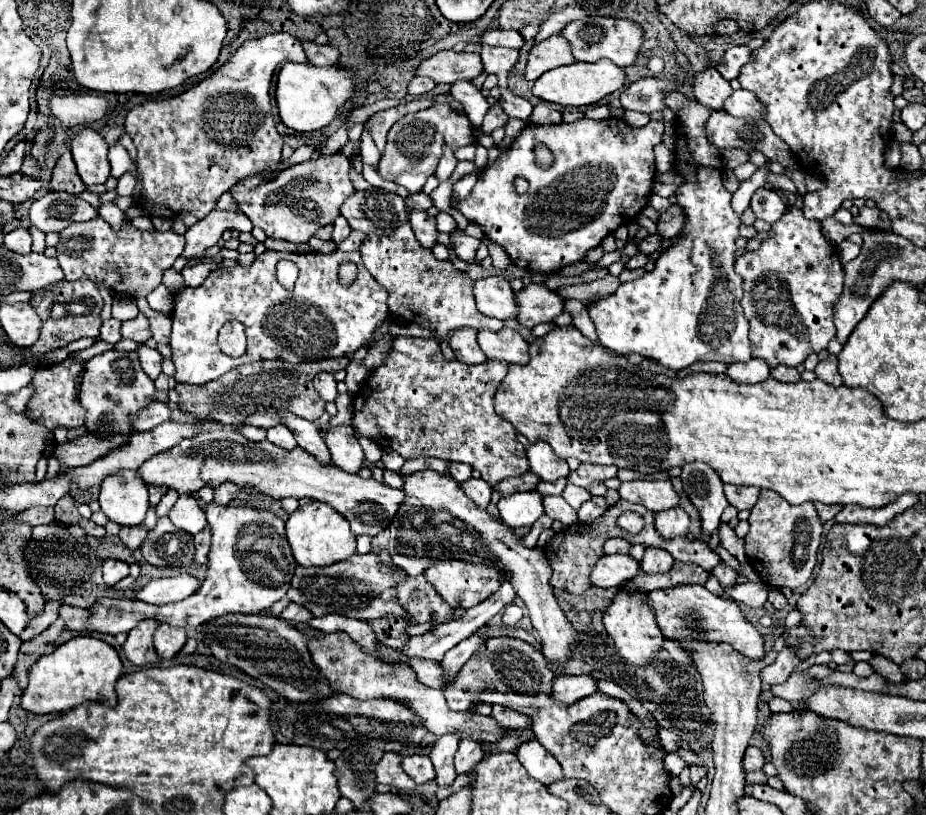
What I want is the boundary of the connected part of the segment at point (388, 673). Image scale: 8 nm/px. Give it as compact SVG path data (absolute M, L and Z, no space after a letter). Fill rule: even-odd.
M333 632L333 634L323 634L319 638L311 638L307 648L311 652L311 660L315 662L315 666L319 668L319 672L329 682L329 686L335 694L349 694L349 696L355 696L355 698L361 698L361 700L389 698L389 700L401 702L435 736L455 732L455 734L459 734L459 738L495 742L505 732L503 728L499 728L491 720L491 716L449 710L449 706L443 698L443 690L433 690L433 688L423 686L417 680L417 674L405 664L383 664L383 662L377 662L375 658L363 654L359 650L359 646L343 632Z

